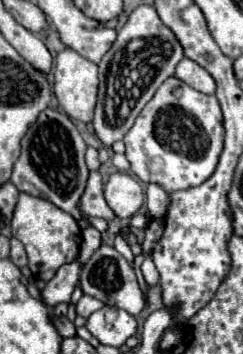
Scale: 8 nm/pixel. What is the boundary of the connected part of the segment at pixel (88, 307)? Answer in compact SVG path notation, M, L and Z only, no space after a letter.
M84 295L84 297L78 301L78 305L76 305L76 313L82 315L84 319L88 319L94 311L98 311L98 309L102 309L102 307L104 307L102 301L98 301L98 299L90 297L90 295Z

